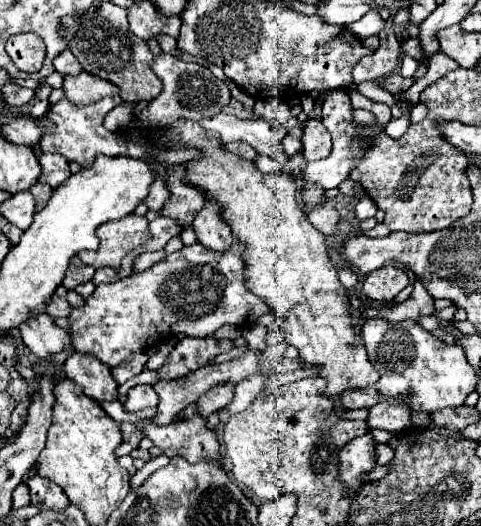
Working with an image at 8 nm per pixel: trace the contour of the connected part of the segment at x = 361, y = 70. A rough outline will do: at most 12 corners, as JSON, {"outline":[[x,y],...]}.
{"outline":[[390,16],[380,47],[354,67],[354,83],[394,73],[402,57]]}

